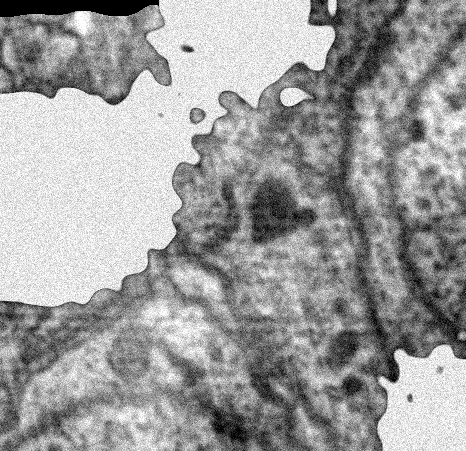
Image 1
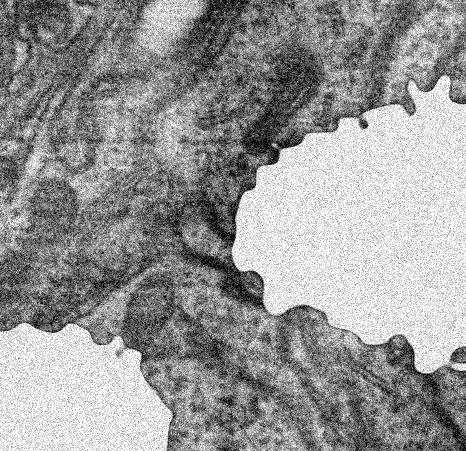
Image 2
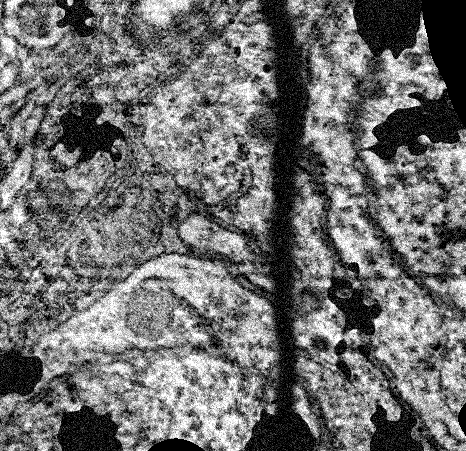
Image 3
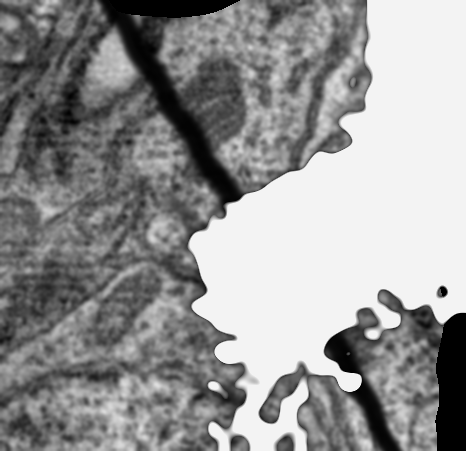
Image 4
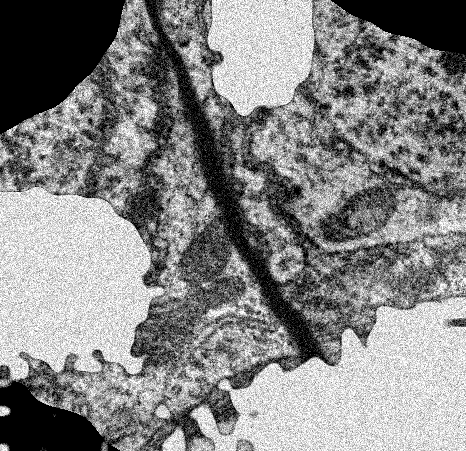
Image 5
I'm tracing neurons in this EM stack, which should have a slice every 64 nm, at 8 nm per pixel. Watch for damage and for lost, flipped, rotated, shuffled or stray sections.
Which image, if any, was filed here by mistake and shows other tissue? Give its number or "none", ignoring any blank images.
none

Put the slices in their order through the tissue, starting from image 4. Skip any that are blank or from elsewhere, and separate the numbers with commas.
4, 5, 2, 3, 1

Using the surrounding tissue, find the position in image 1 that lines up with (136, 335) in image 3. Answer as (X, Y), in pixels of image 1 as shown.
(117, 373)

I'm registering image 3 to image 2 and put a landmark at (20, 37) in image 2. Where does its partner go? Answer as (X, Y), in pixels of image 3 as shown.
(7, 35)

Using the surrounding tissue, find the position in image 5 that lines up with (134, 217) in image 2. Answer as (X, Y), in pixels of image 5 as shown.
(335, 299)

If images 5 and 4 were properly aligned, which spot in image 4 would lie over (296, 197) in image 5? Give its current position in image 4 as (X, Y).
(185, 299)

